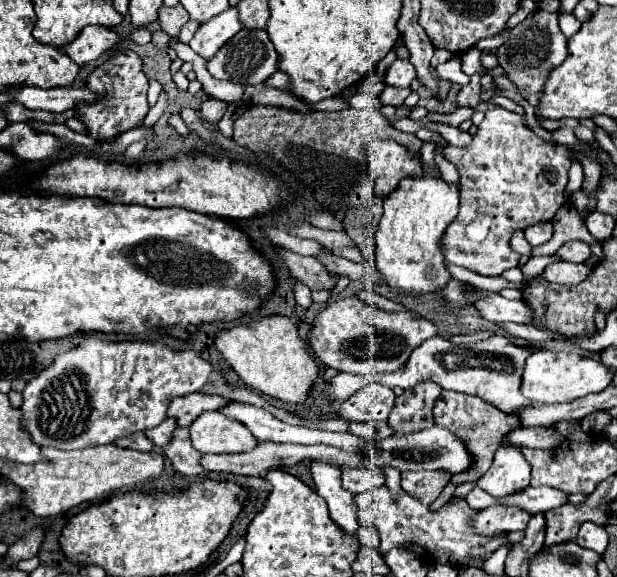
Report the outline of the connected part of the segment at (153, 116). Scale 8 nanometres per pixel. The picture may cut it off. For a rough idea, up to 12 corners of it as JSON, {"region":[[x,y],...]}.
{"region":[[160,93],[156,107],[148,111],[144,125],[152,125],[160,119],[168,101],[166,93]]}

